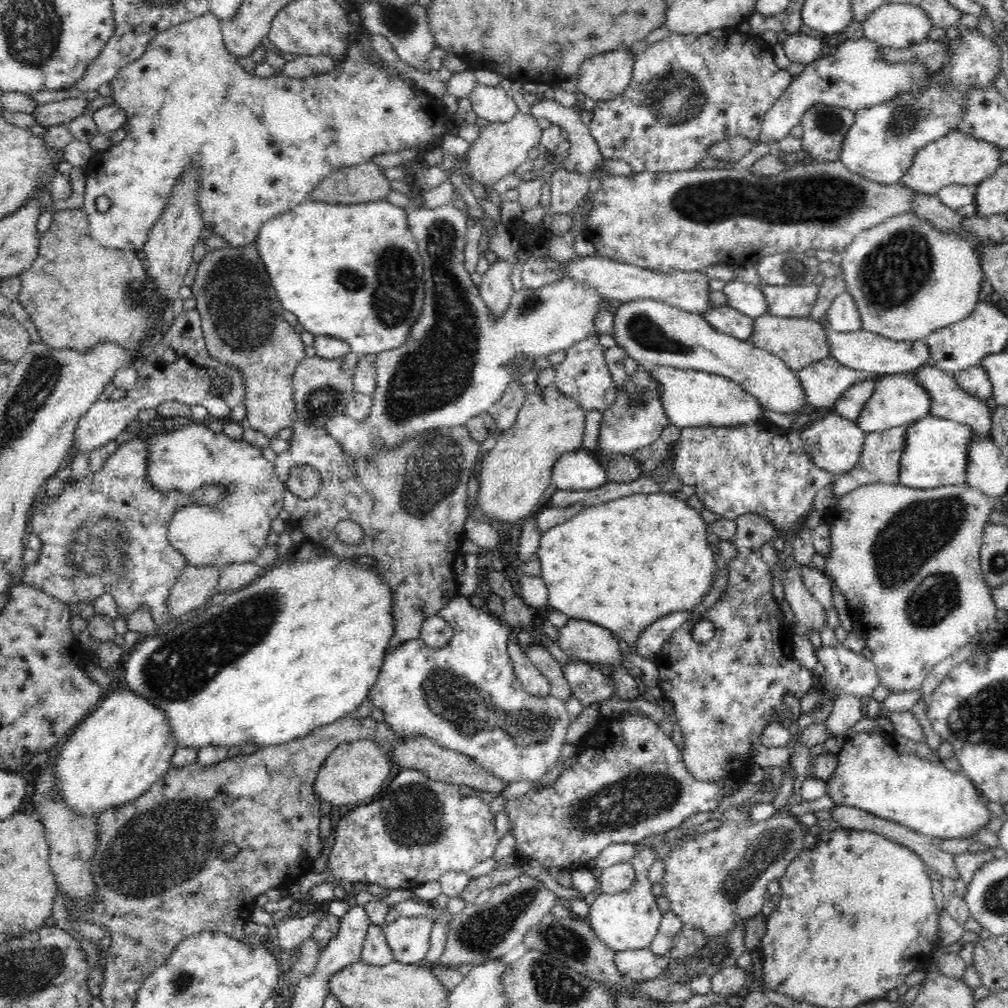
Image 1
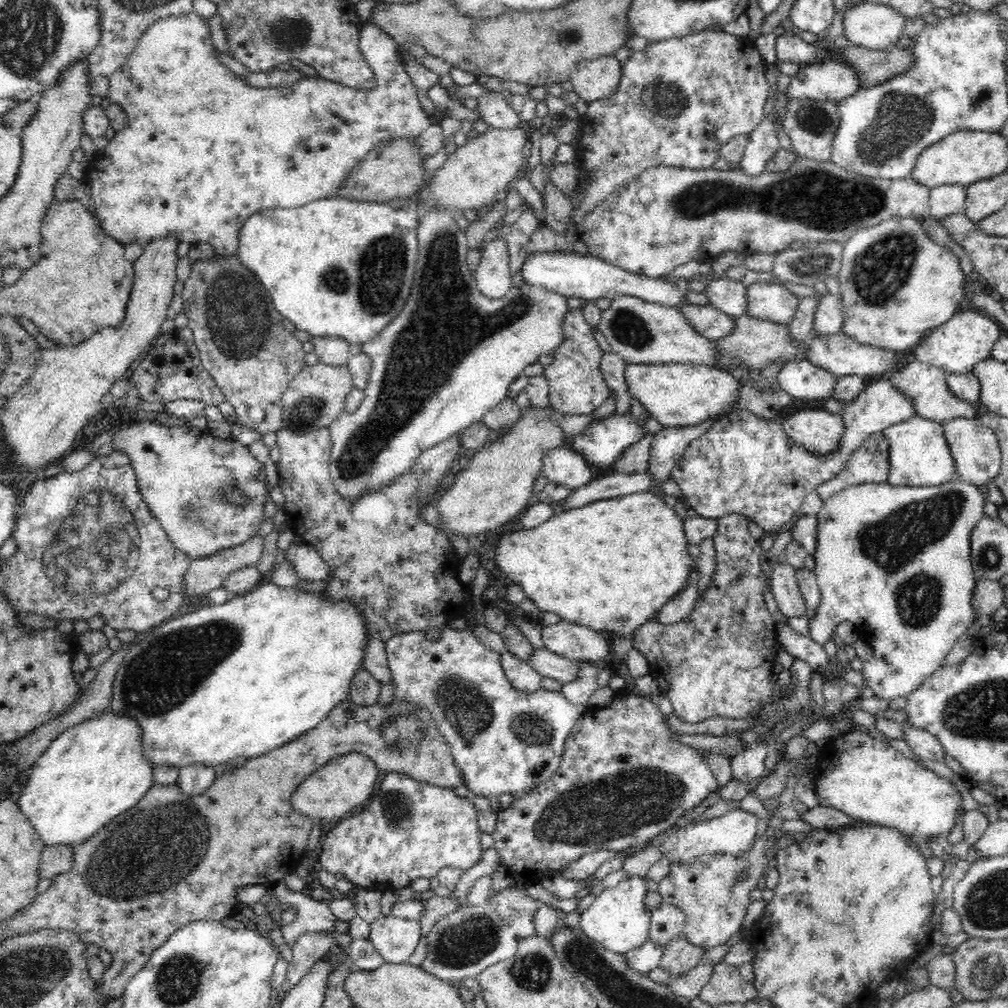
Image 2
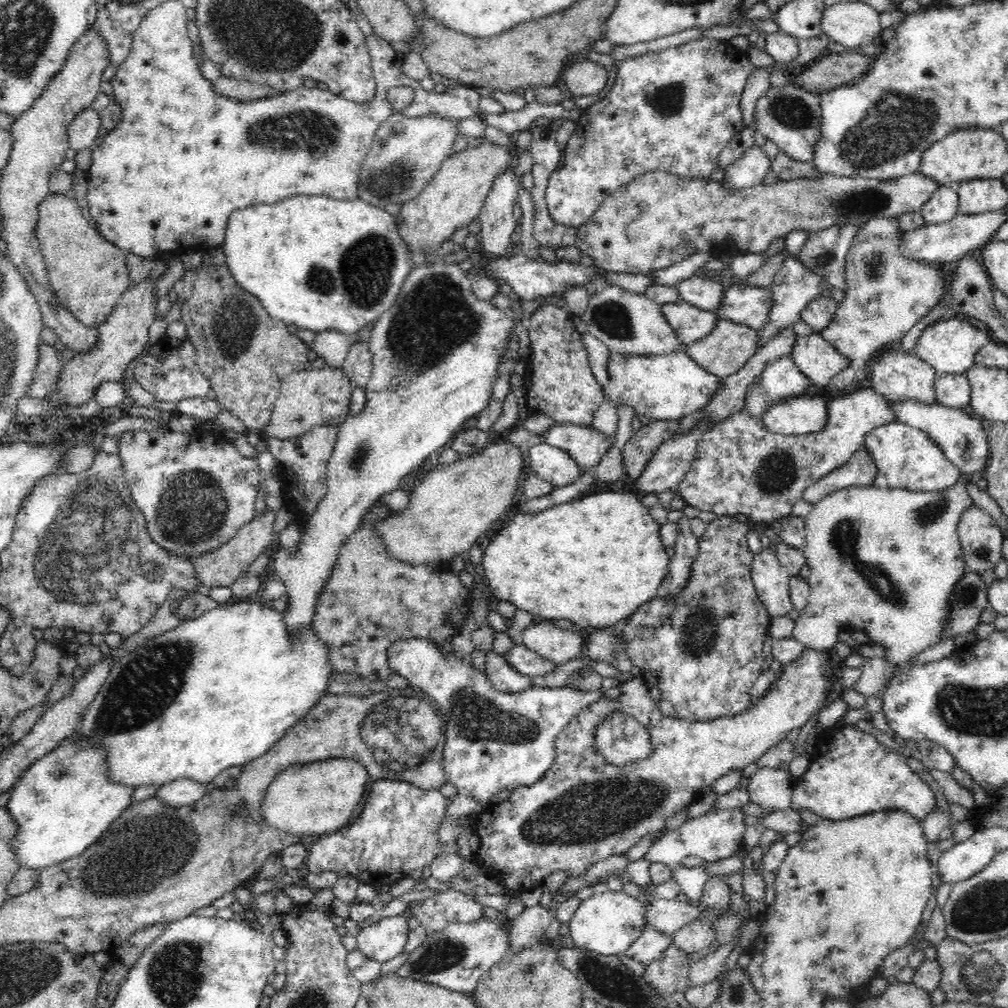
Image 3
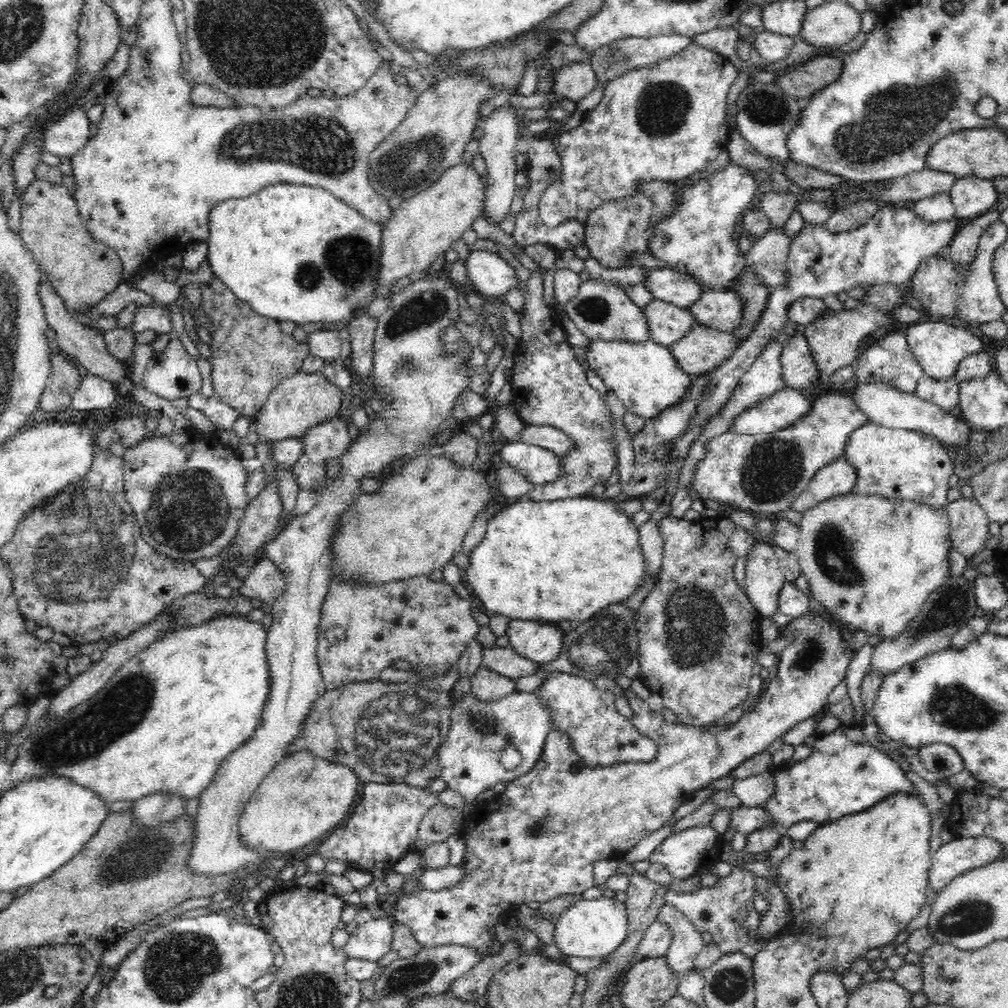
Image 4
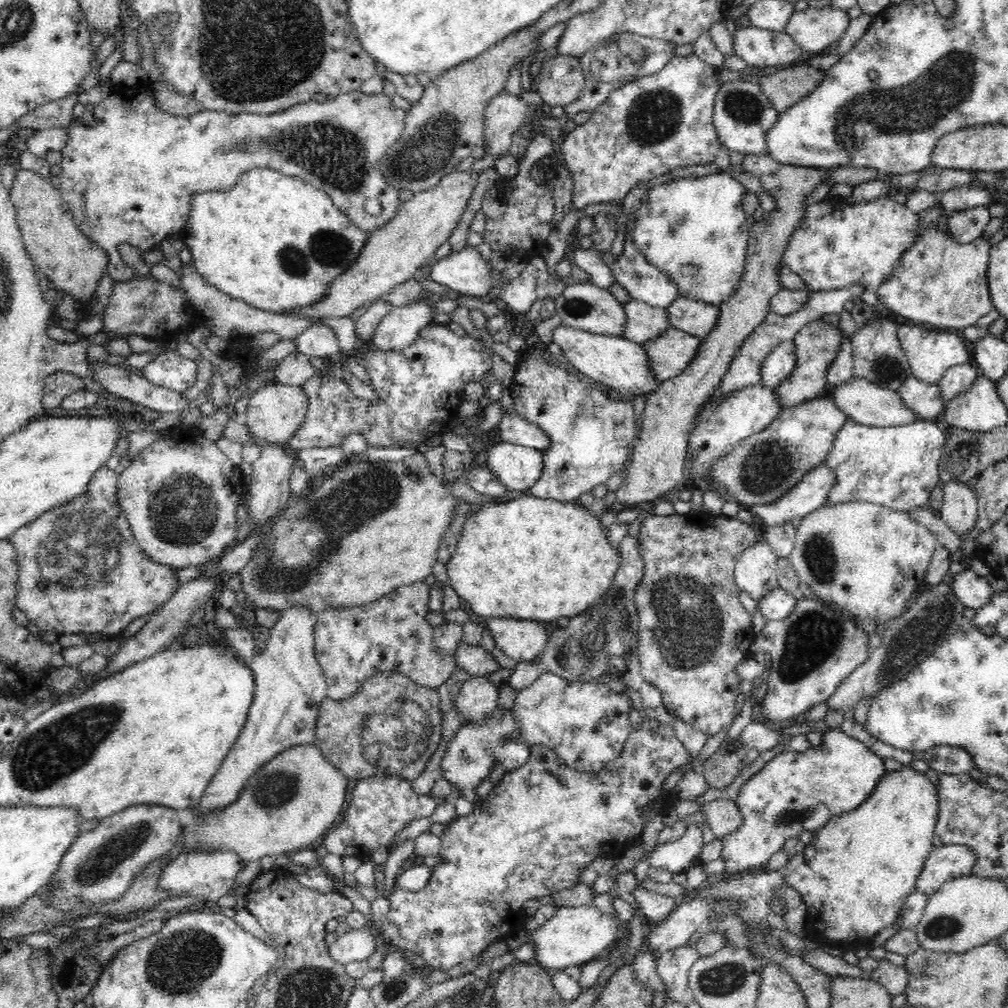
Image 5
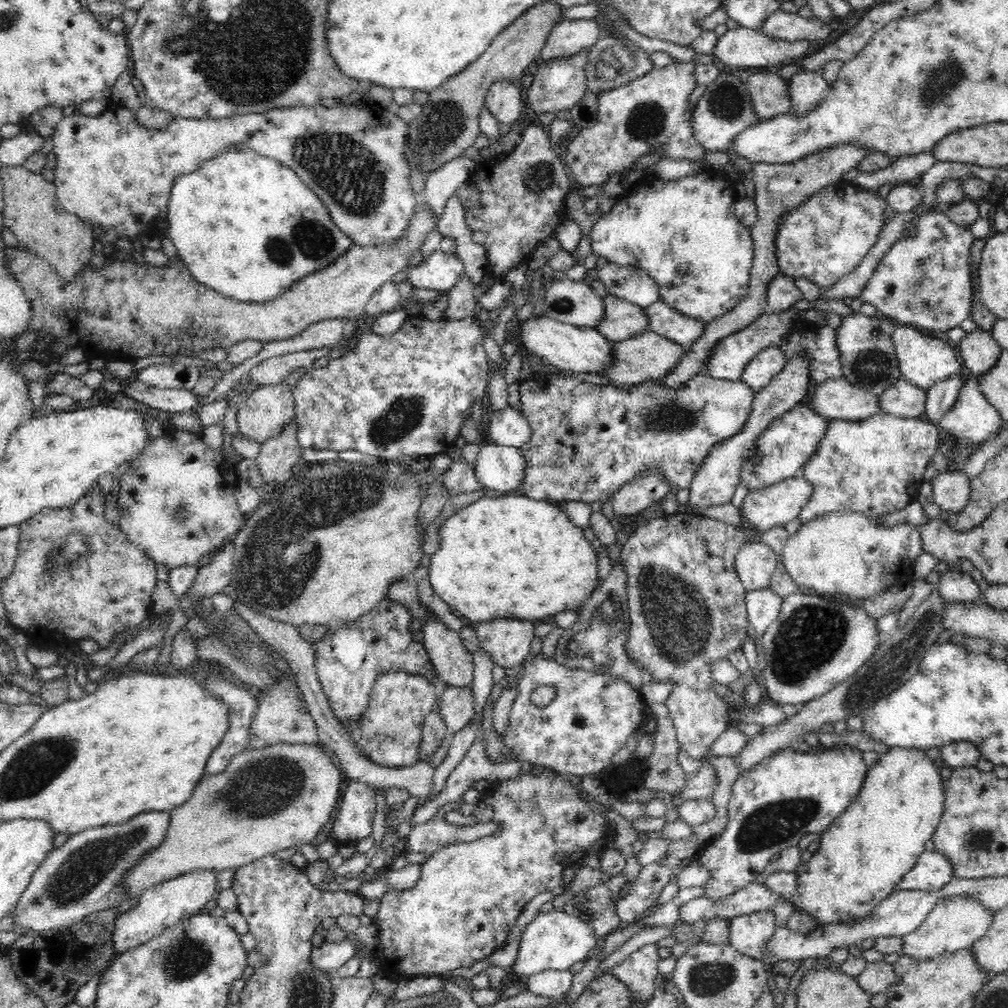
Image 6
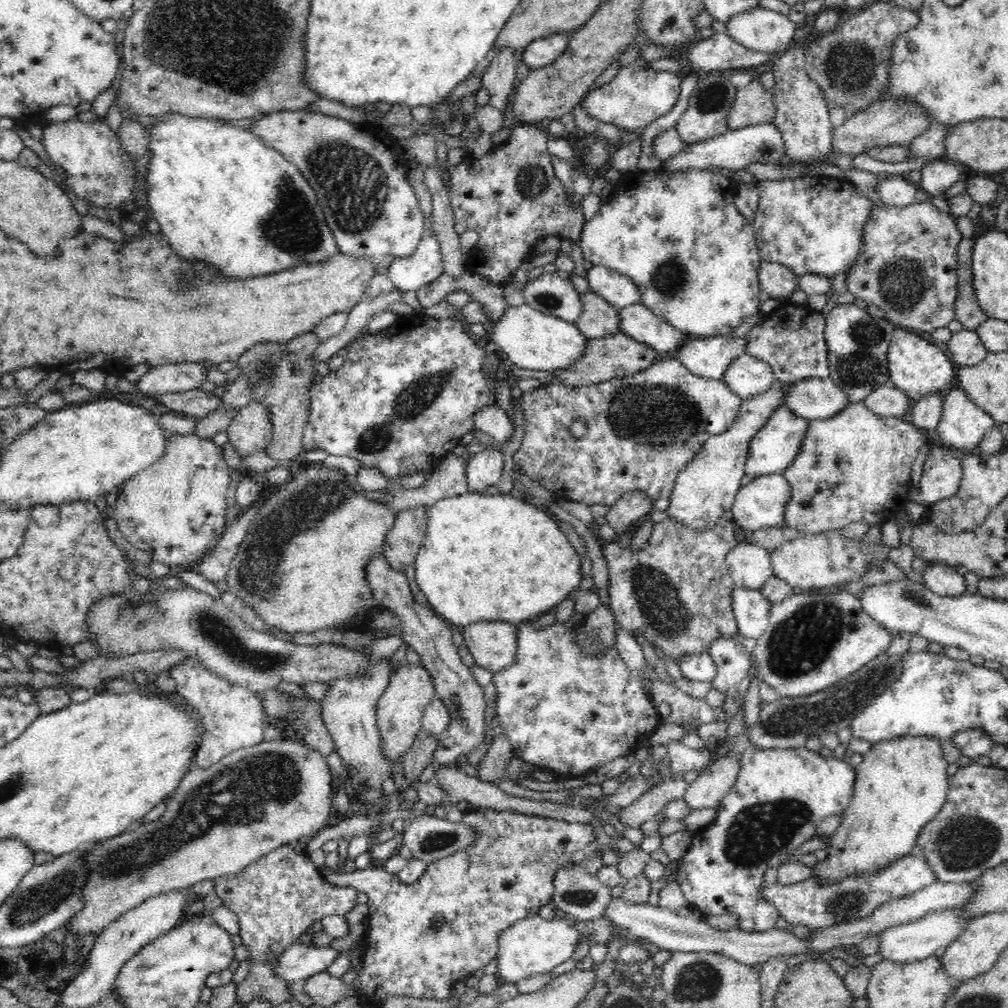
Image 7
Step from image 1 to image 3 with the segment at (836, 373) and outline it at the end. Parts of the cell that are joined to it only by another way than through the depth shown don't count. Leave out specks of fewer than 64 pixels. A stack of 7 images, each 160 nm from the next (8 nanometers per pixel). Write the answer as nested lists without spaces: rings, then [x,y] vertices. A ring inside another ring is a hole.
[[[780,357],[766,364],[760,378],[747,390],[743,410],[750,416],[763,415],[771,404],[806,394],[812,386],[791,357]]]

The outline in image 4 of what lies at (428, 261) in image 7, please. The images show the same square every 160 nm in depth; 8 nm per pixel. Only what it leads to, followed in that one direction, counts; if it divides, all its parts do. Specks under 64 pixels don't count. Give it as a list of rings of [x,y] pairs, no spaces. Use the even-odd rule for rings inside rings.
[[[486,250],[470,251],[465,266],[468,283],[480,297],[499,301],[510,288],[518,289],[514,268],[498,253]]]

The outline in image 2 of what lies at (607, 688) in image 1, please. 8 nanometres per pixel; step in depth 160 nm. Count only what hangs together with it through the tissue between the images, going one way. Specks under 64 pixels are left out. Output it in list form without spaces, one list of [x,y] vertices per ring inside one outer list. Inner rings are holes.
[[[532,648],[532,650],[534,656],[526,661],[541,674],[542,678],[547,676],[561,683],[576,680],[579,667],[576,661],[563,658],[545,648]]]

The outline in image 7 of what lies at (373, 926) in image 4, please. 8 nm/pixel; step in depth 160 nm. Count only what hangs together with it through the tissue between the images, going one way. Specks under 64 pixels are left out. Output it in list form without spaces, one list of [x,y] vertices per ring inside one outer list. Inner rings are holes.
[[[300,942],[288,945],[275,964],[275,974],[286,982],[313,977],[324,972],[334,959],[342,954],[332,947],[315,947]]]

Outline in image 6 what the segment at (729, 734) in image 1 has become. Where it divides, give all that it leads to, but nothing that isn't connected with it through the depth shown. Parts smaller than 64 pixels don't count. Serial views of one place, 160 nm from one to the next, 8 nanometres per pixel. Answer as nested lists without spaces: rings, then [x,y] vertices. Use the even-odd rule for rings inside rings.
[[[675,512],[671,515],[664,515],[656,519],[650,519],[639,524],[637,530],[634,531],[621,549],[621,564],[626,573],[626,591],[628,591],[628,613],[630,613],[630,634],[626,642],[626,649],[631,652],[631,656],[638,661],[640,667],[646,669],[646,674],[649,680],[653,681],[672,681],[672,694],[668,696],[665,706],[669,709],[672,716],[674,727],[677,732],[677,739],[682,749],[692,758],[701,760],[701,758],[710,755],[709,746],[724,732],[728,730],[733,724],[728,719],[730,714],[730,705],[724,703],[720,696],[714,689],[712,689],[712,682],[714,678],[711,677],[711,662],[727,659],[728,654],[732,654],[734,650],[743,648],[747,638],[747,630],[749,625],[748,612],[746,611],[746,590],[740,581],[735,568],[735,556],[740,550],[740,547],[748,542],[746,534],[738,527],[724,523],[717,519],[705,517],[699,513],[680,513]]]

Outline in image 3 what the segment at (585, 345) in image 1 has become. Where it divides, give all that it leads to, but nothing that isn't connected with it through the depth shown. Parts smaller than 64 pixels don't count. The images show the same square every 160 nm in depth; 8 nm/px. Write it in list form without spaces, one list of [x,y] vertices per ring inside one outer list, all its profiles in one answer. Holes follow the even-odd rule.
[[[542,302],[531,315],[526,327],[532,353],[522,364],[521,372],[525,377],[522,386],[528,415],[546,414],[558,425],[591,426],[594,413],[603,401],[605,385],[594,377],[582,333],[572,320],[573,315],[567,308],[548,302]]]

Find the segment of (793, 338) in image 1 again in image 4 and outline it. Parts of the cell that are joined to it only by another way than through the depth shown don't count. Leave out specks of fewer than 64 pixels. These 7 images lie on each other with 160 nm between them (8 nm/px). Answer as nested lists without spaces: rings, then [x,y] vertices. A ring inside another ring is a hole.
[[[694,325],[685,337],[667,347],[674,355],[682,372],[692,376],[709,376],[737,352],[739,338],[732,332],[714,330],[707,326]]]

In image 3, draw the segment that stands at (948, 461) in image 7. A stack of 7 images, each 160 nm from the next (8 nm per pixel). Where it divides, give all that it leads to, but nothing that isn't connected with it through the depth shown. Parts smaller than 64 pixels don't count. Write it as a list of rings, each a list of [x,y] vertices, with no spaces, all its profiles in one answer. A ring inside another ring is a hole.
[[[970,505],[960,517],[957,533],[967,569],[982,576],[1002,559],[1002,540],[1005,536],[990,513]]]

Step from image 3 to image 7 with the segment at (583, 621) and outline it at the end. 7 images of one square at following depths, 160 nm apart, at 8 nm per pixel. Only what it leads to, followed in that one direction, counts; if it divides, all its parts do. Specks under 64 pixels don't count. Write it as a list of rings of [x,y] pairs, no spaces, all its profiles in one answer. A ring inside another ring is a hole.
[[[468,491],[464,494],[438,499],[434,504],[428,505],[426,509],[427,527],[421,549],[414,562],[416,572],[416,583],[424,592],[432,611],[444,621],[455,626],[468,626],[479,621],[503,621],[506,623],[520,624],[524,621],[537,619],[548,612],[553,612],[560,602],[570,597],[574,592],[580,590],[583,576],[581,575],[580,560],[566,535],[560,530],[557,519],[546,509],[538,509],[524,499],[512,497],[511,495],[486,495]]]

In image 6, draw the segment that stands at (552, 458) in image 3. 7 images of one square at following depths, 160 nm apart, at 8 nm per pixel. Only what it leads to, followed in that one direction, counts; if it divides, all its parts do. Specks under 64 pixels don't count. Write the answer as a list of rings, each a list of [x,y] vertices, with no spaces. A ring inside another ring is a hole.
[[[484,444],[473,464],[480,484],[486,489],[511,494],[521,485],[526,461],[519,448]]]

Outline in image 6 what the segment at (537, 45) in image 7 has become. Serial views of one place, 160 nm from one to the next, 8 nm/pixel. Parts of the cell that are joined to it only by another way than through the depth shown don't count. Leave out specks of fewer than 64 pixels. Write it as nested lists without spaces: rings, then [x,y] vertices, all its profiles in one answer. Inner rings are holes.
[[[562,20],[548,35],[539,61],[569,57],[582,49],[592,48],[601,37],[599,25],[594,20]]]

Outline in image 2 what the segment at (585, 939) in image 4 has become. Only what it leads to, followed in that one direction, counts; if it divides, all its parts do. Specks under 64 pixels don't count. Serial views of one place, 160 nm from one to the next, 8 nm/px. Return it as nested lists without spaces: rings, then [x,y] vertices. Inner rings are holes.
[[[628,876],[618,886],[601,888],[595,899],[580,915],[578,930],[588,938],[602,945],[606,950],[626,954],[638,948],[648,937],[651,923],[651,910],[644,904],[646,893],[646,876]]]

